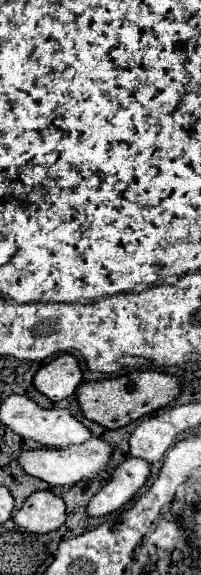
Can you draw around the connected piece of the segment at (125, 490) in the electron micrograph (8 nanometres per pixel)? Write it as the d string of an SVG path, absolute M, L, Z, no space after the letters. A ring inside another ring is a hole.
M127 458L111 476L111 480L91 498L87 514L93 518L121 510L149 478L149 464L141 458Z

